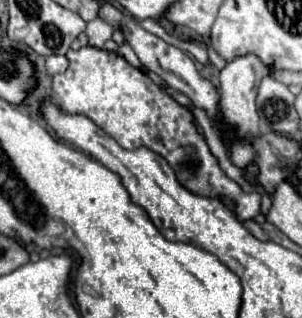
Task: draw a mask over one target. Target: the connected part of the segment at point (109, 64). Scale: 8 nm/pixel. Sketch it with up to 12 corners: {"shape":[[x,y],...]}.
{"shape":[[69,50],[53,76],[63,110],[91,118],[125,150],[161,154],[187,190],[261,194],[225,176],[191,112],[123,56]]}

